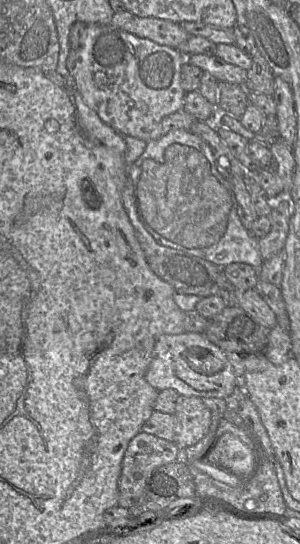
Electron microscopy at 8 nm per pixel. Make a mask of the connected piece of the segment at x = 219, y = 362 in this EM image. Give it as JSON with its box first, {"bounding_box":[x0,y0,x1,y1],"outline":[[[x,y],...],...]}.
{"bounding_box":[145,332,236,399],"outline":[[[194,332],[160,336],[155,344],[152,359],[145,378],[147,382],[158,391],[171,388],[177,391],[180,395],[195,396],[202,399],[225,399],[236,387],[233,369],[225,352],[211,343],[204,334]]]}

